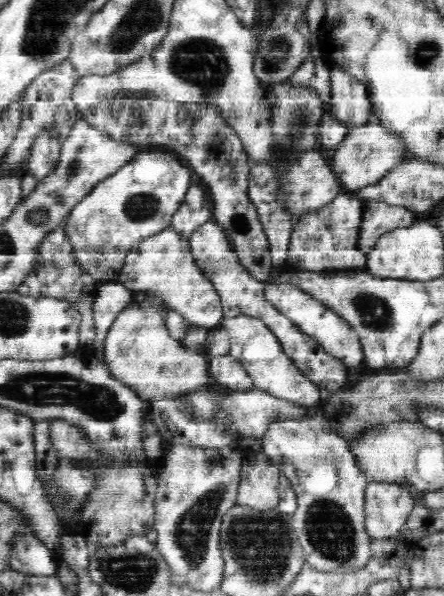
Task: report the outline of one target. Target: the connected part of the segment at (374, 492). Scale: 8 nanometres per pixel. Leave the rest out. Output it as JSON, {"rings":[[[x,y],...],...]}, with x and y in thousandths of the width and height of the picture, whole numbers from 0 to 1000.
{"rings":[[[838,809],[822,822],[822,881],[829,899],[838,906],[876,904],[899,901],[901,888],[917,878],[917,867],[937,851],[939,842],[930,837],[921,824],[910,815],[894,814],[892,809]]]}

